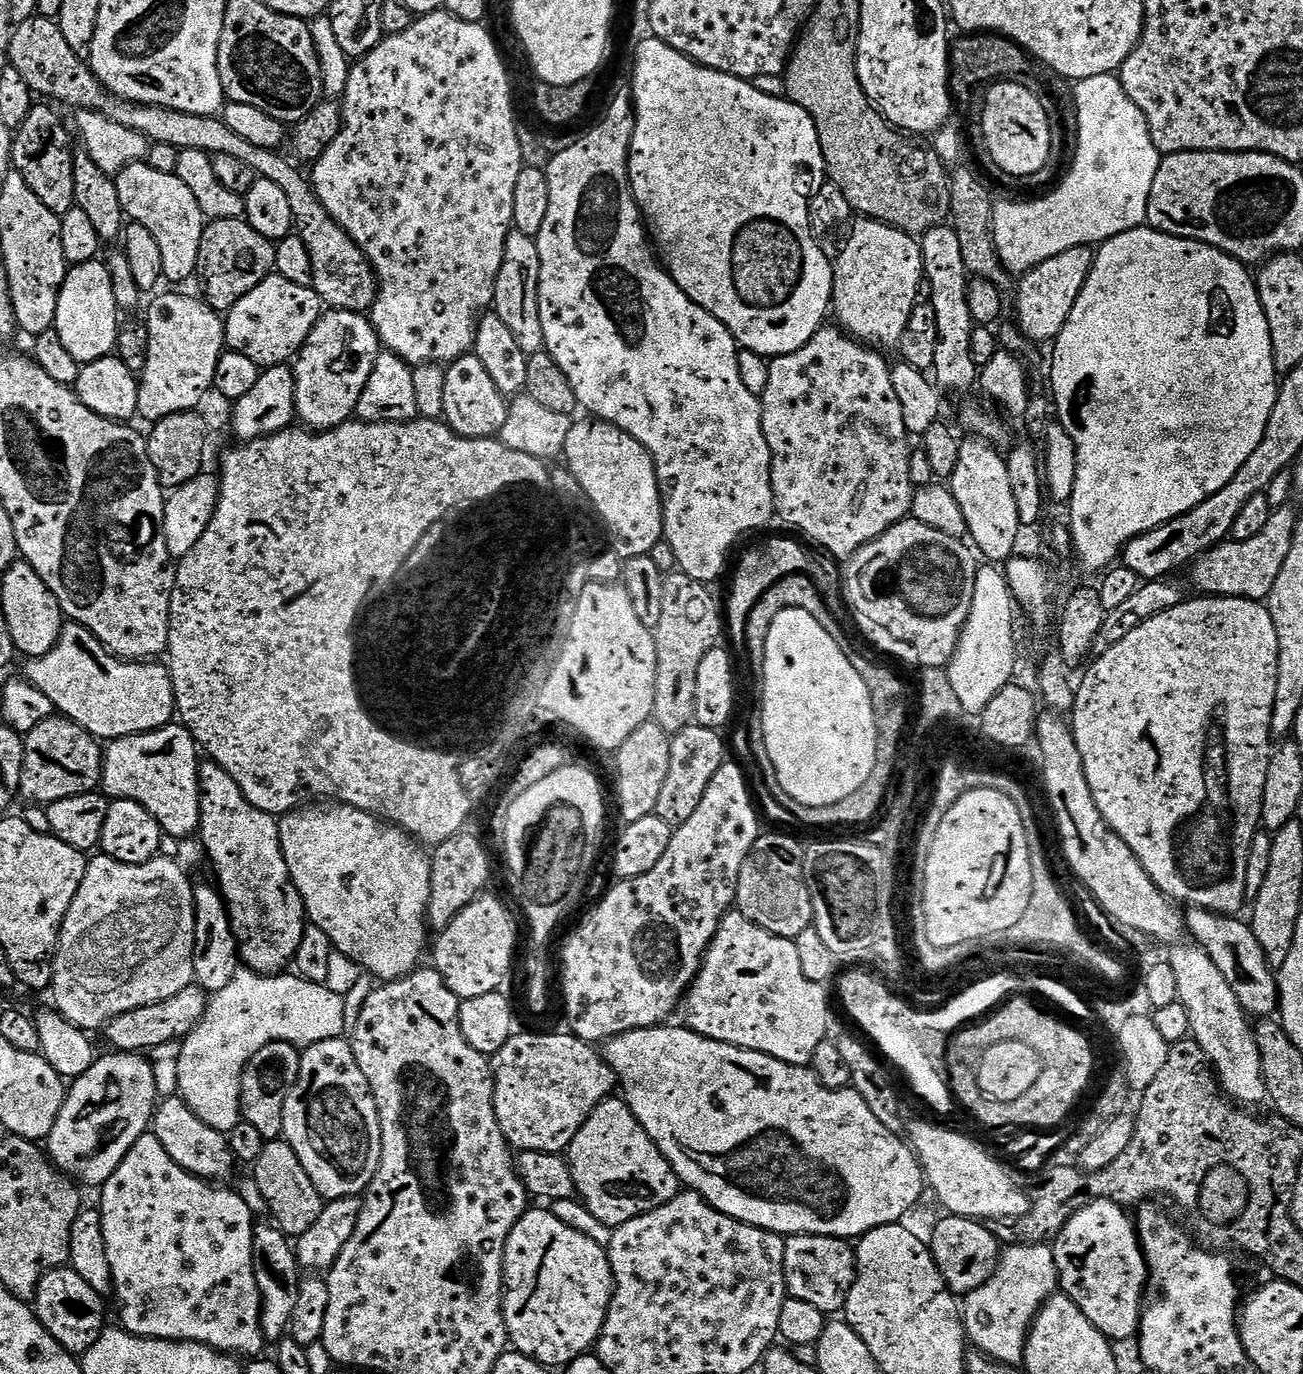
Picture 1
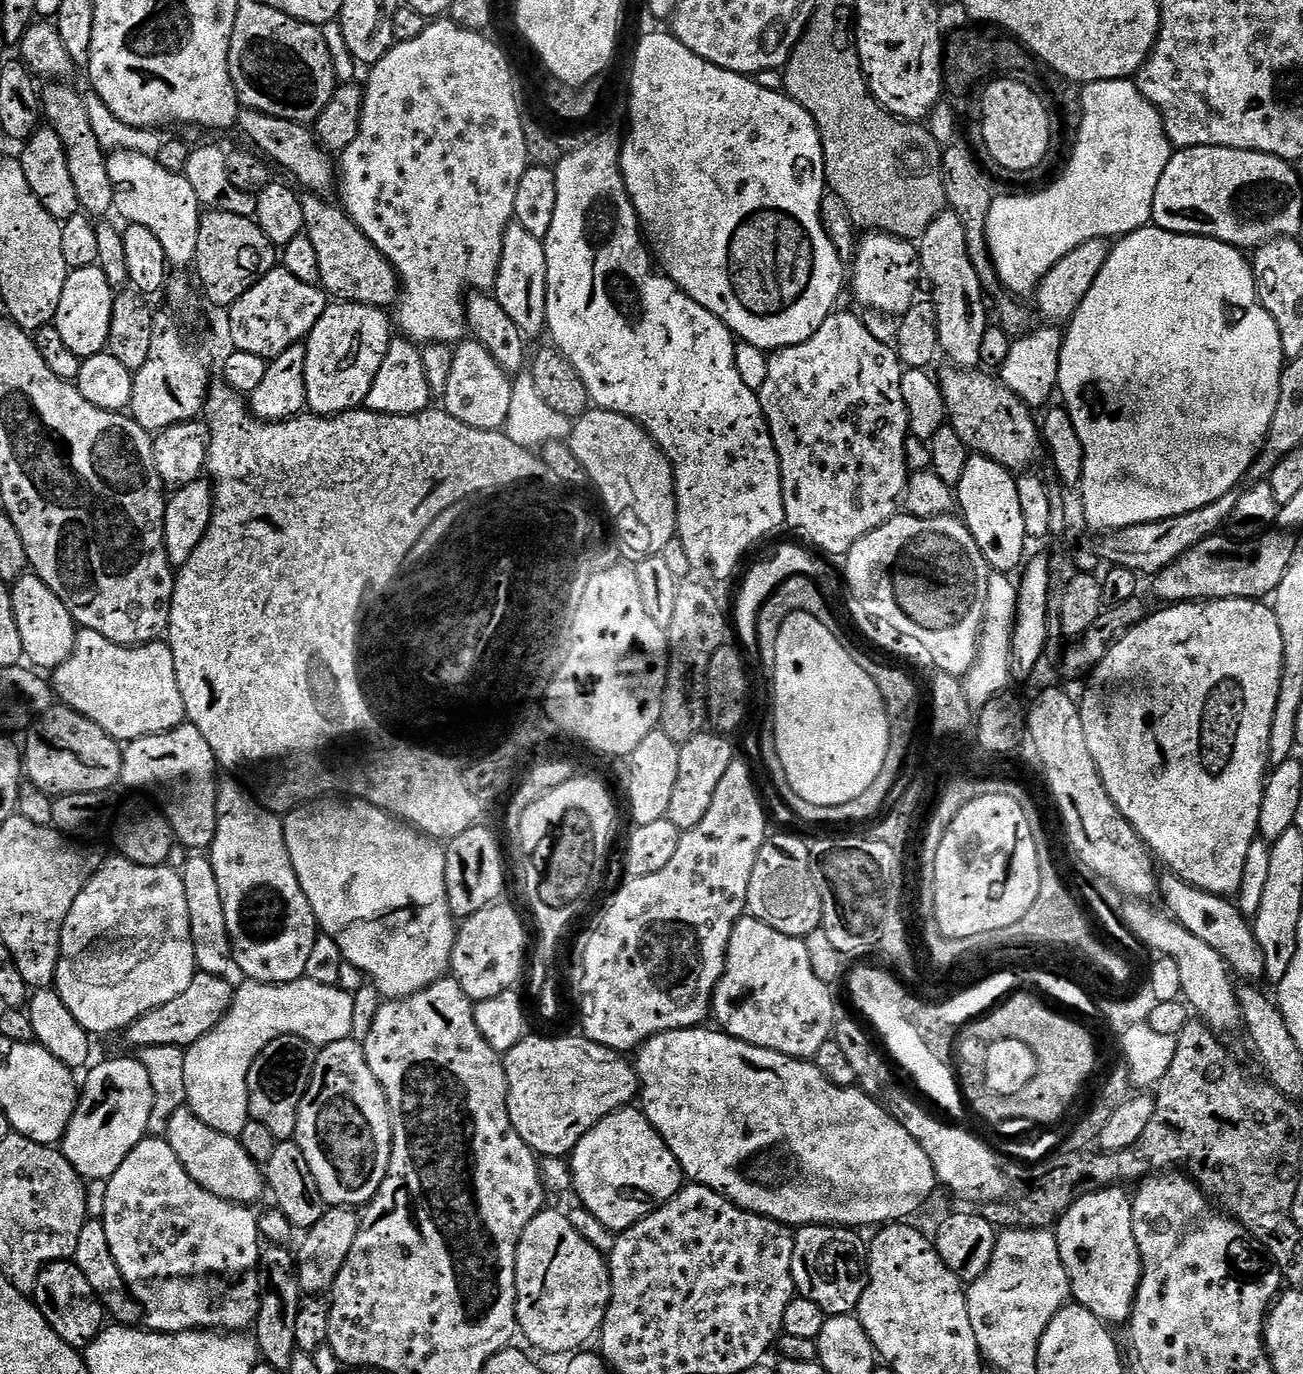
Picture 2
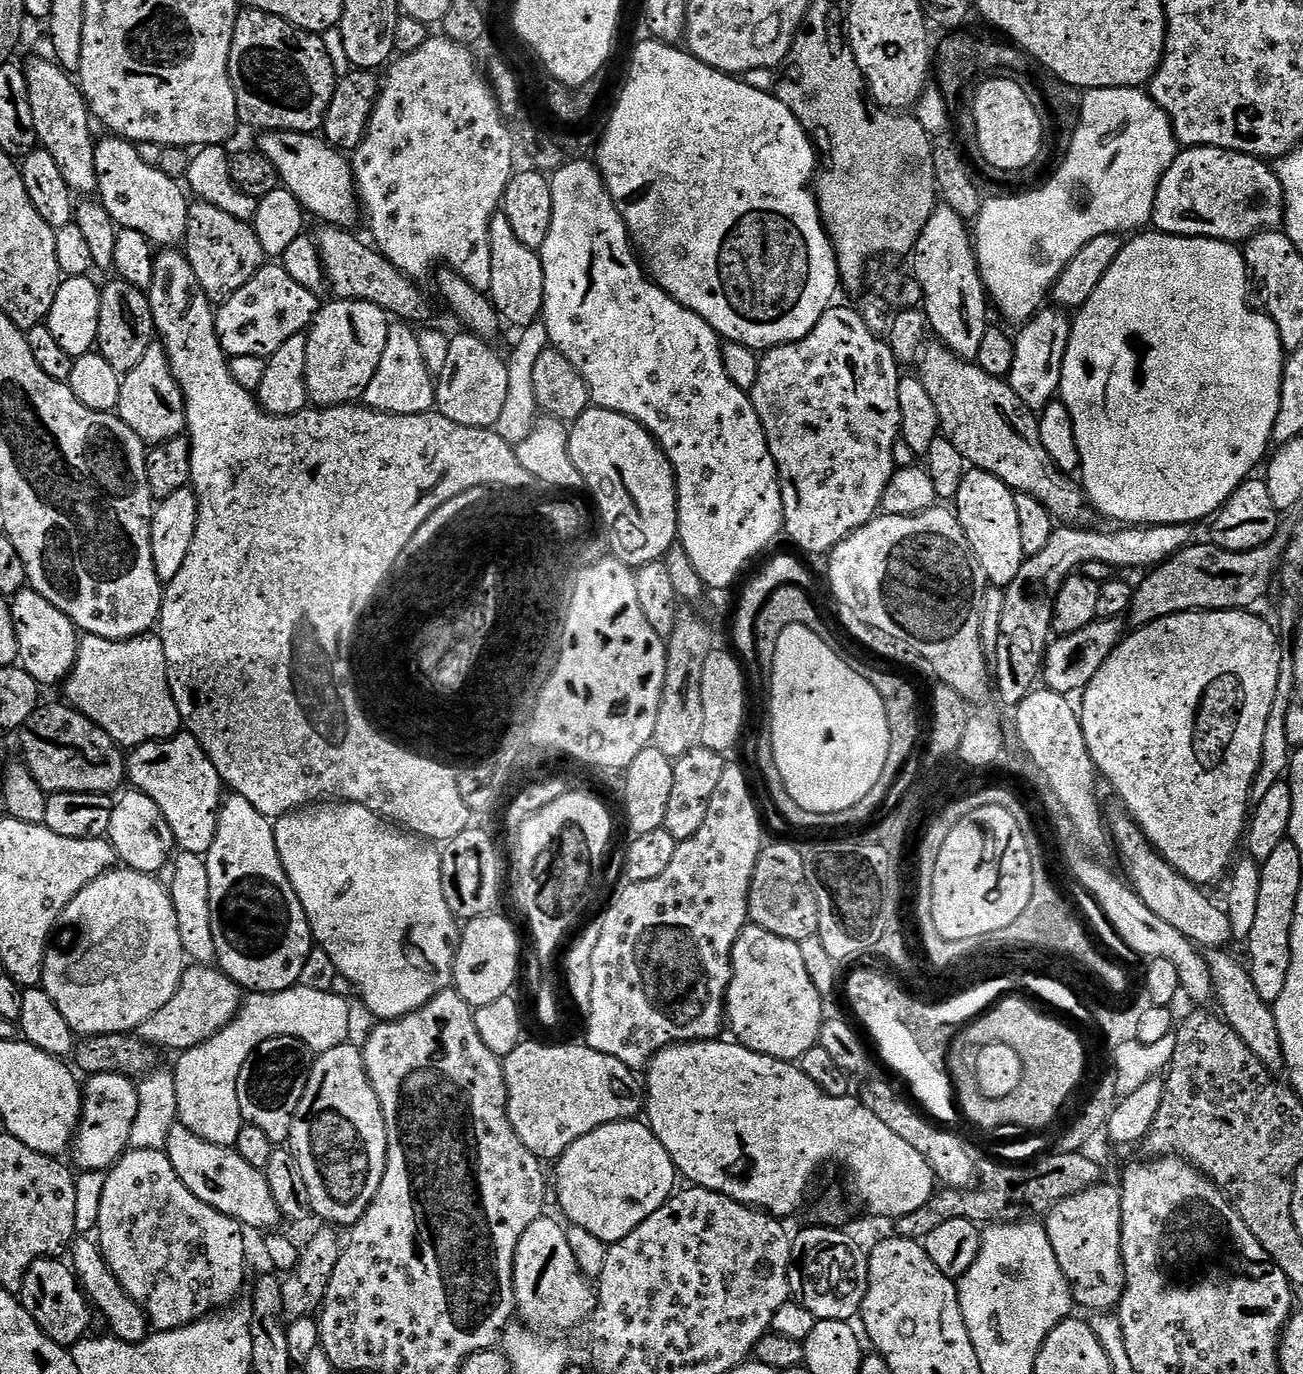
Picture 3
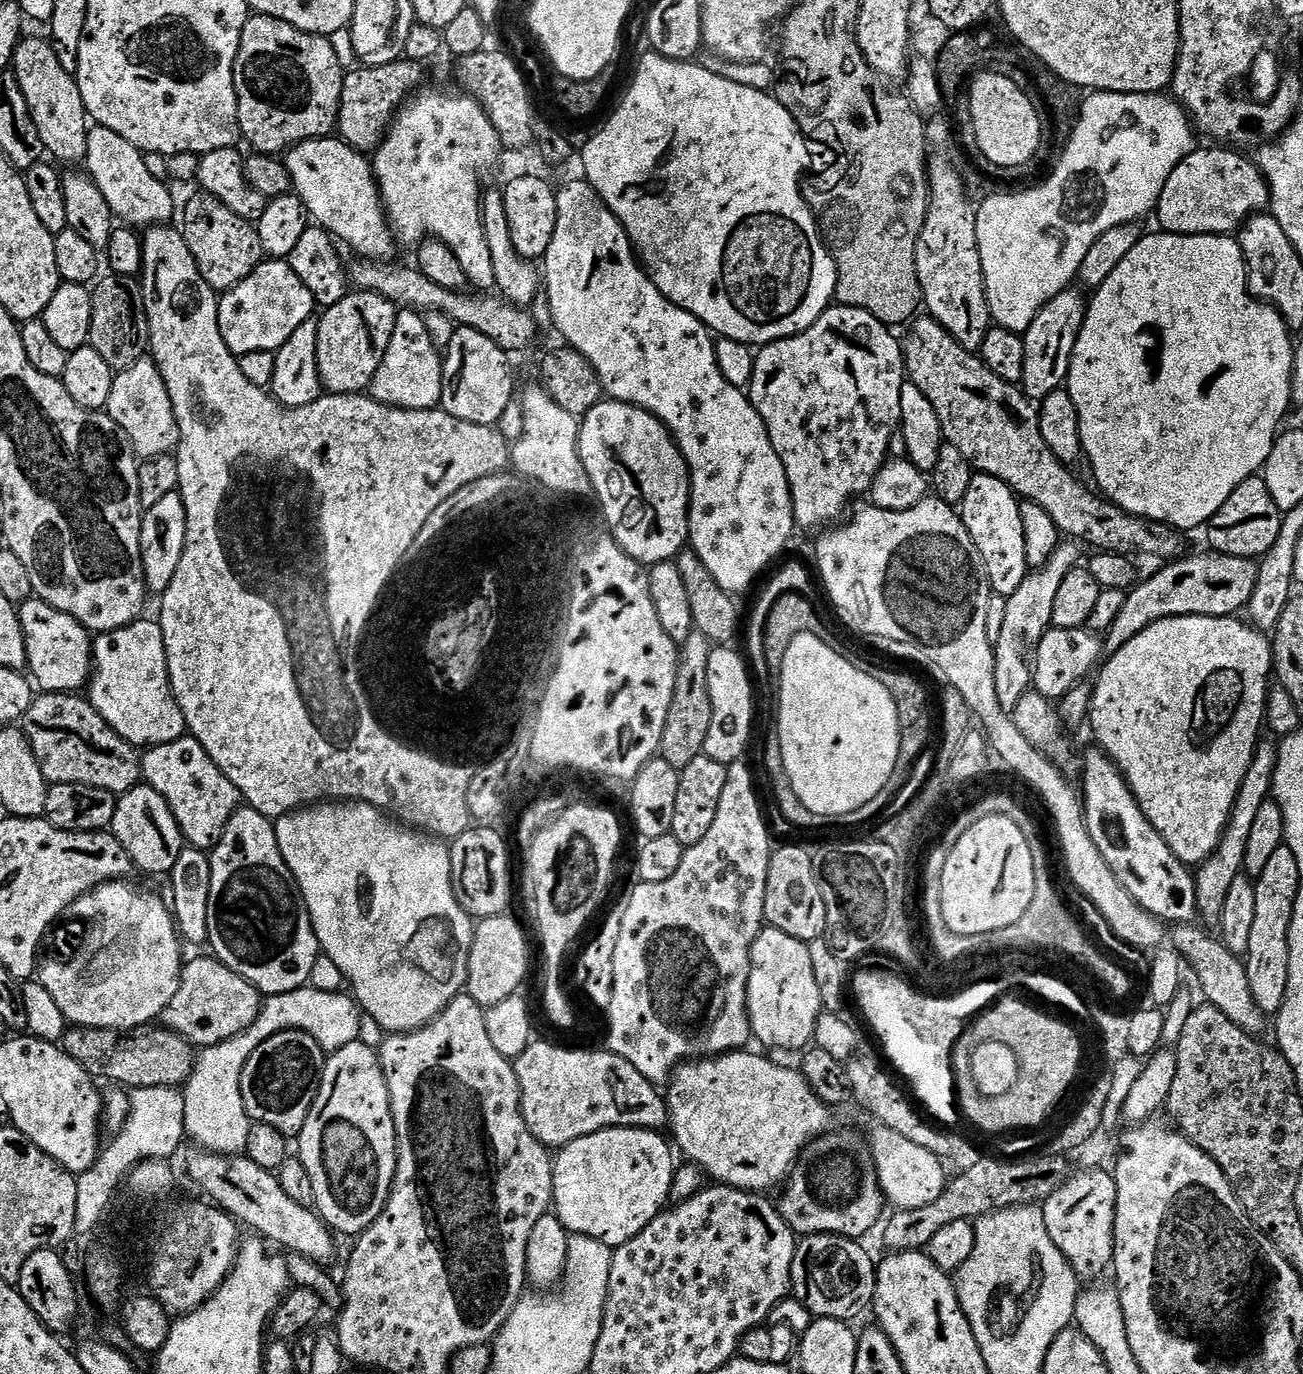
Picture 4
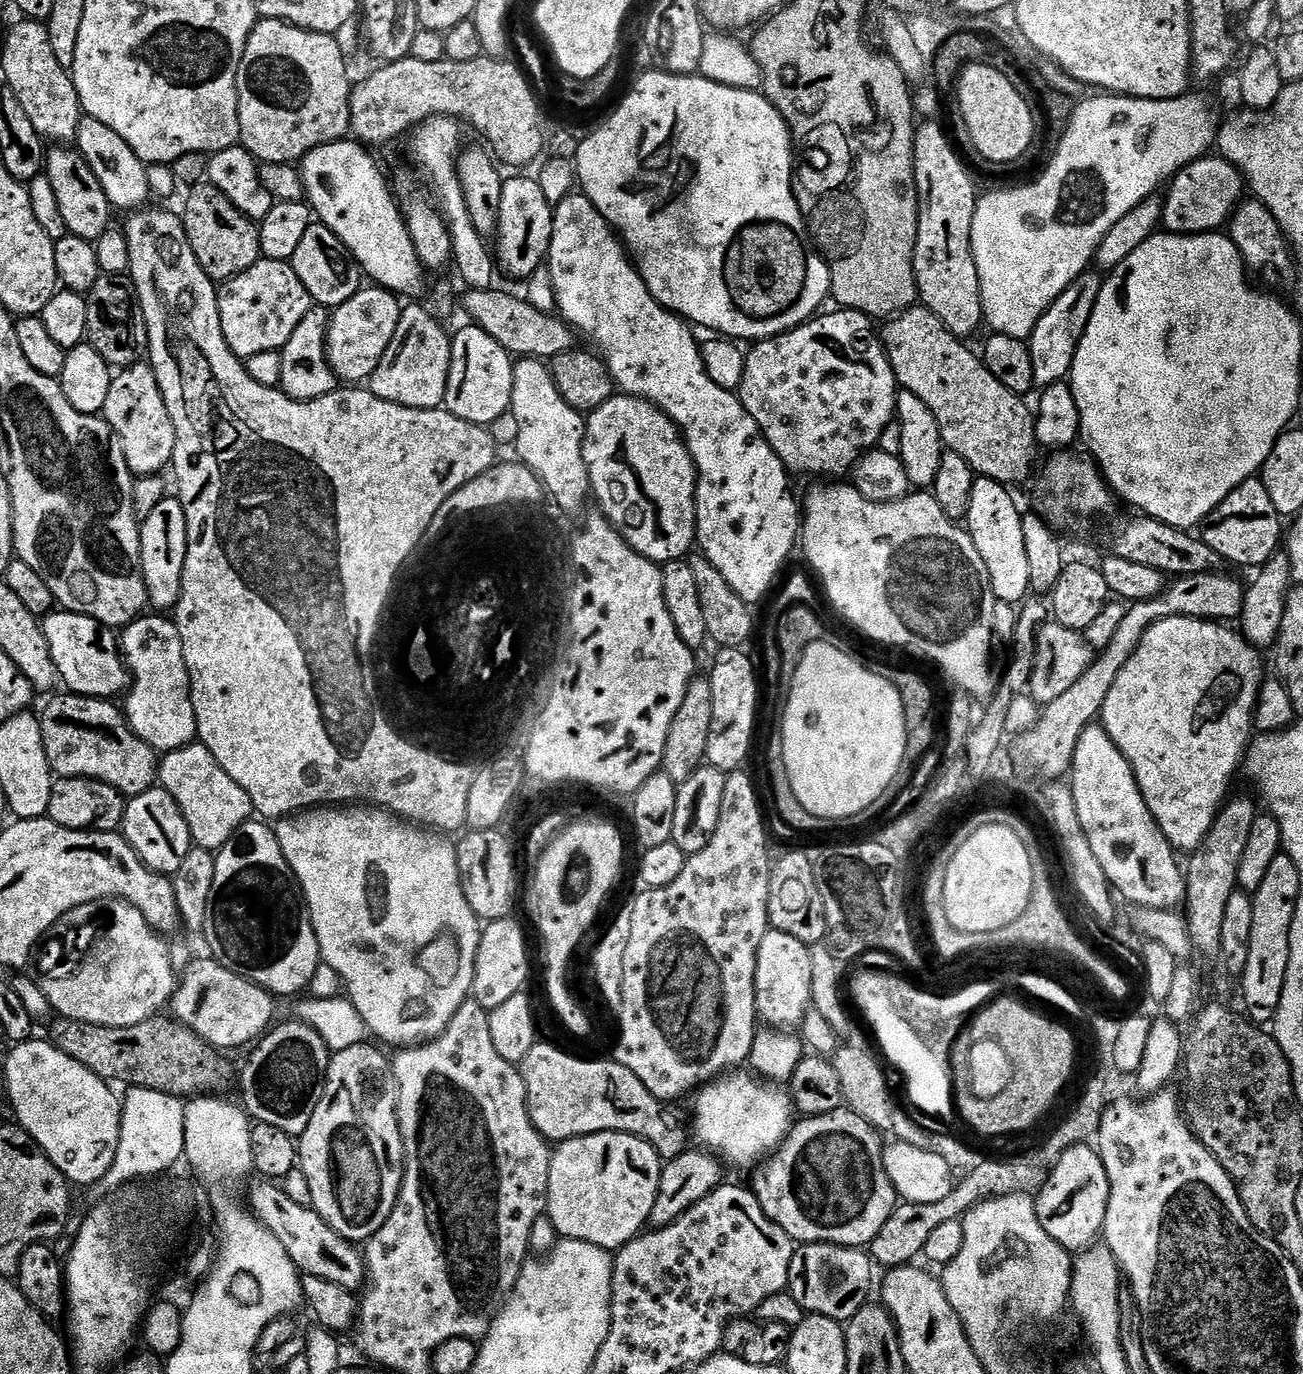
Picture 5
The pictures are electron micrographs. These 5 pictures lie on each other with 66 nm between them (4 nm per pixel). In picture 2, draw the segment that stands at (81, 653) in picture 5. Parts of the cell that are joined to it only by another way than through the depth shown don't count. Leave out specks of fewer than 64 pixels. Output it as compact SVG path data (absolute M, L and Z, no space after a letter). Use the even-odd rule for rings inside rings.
M34 574L18 577L11 585L10 595L18 638L22 640L24 660L36 670L55 670L72 653L78 631L76 621L64 609L60 599Z

